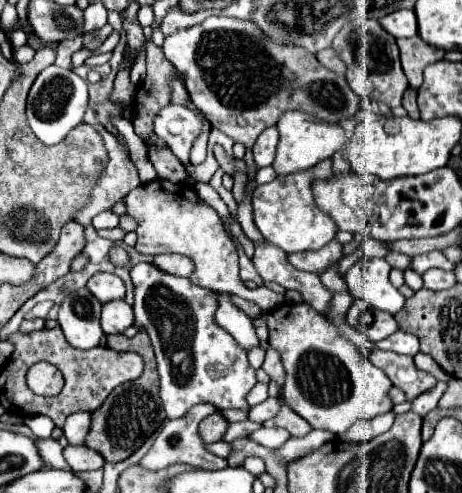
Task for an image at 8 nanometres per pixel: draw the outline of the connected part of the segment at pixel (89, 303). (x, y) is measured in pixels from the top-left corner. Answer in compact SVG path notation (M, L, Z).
M77 289L67 295L59 305L59 327L63 329L67 343L77 349L97 347L103 339L99 315L101 303L89 289Z

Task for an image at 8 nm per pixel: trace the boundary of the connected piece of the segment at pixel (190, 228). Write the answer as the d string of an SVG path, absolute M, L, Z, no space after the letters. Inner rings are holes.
M157 179L133 189L125 197L125 207L125 213L137 221L135 249L139 253L187 255L195 265L189 281L193 281L197 287L239 295L243 299L256 302L263 311L273 310L285 302L284 295L275 293L265 286L249 289L243 285L243 281L239 279L239 263L233 241L227 237L217 211L211 205L201 203L191 185L173 185L171 181Z

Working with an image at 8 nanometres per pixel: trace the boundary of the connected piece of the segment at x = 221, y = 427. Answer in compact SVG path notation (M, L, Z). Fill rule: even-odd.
M213 413L209 417L205 417L205 421L201 421L199 425L199 435L205 443L213 443L213 441L221 441L225 429L227 429L227 421L221 417L221 413Z

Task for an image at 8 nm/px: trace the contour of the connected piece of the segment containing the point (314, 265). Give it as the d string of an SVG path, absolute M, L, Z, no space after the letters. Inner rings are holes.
M333 239L329 245L325 245L317 251L301 251L301 253L287 255L289 263L295 269L317 273L317 275L329 267L337 267L341 257L343 257L343 245L337 239Z

